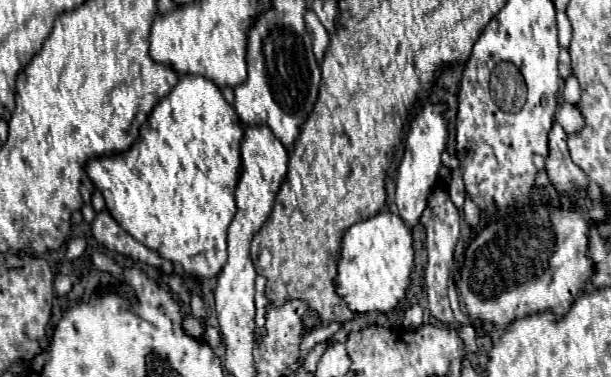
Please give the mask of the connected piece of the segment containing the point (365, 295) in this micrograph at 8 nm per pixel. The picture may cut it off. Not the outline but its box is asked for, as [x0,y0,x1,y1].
[338,211,414,311]

